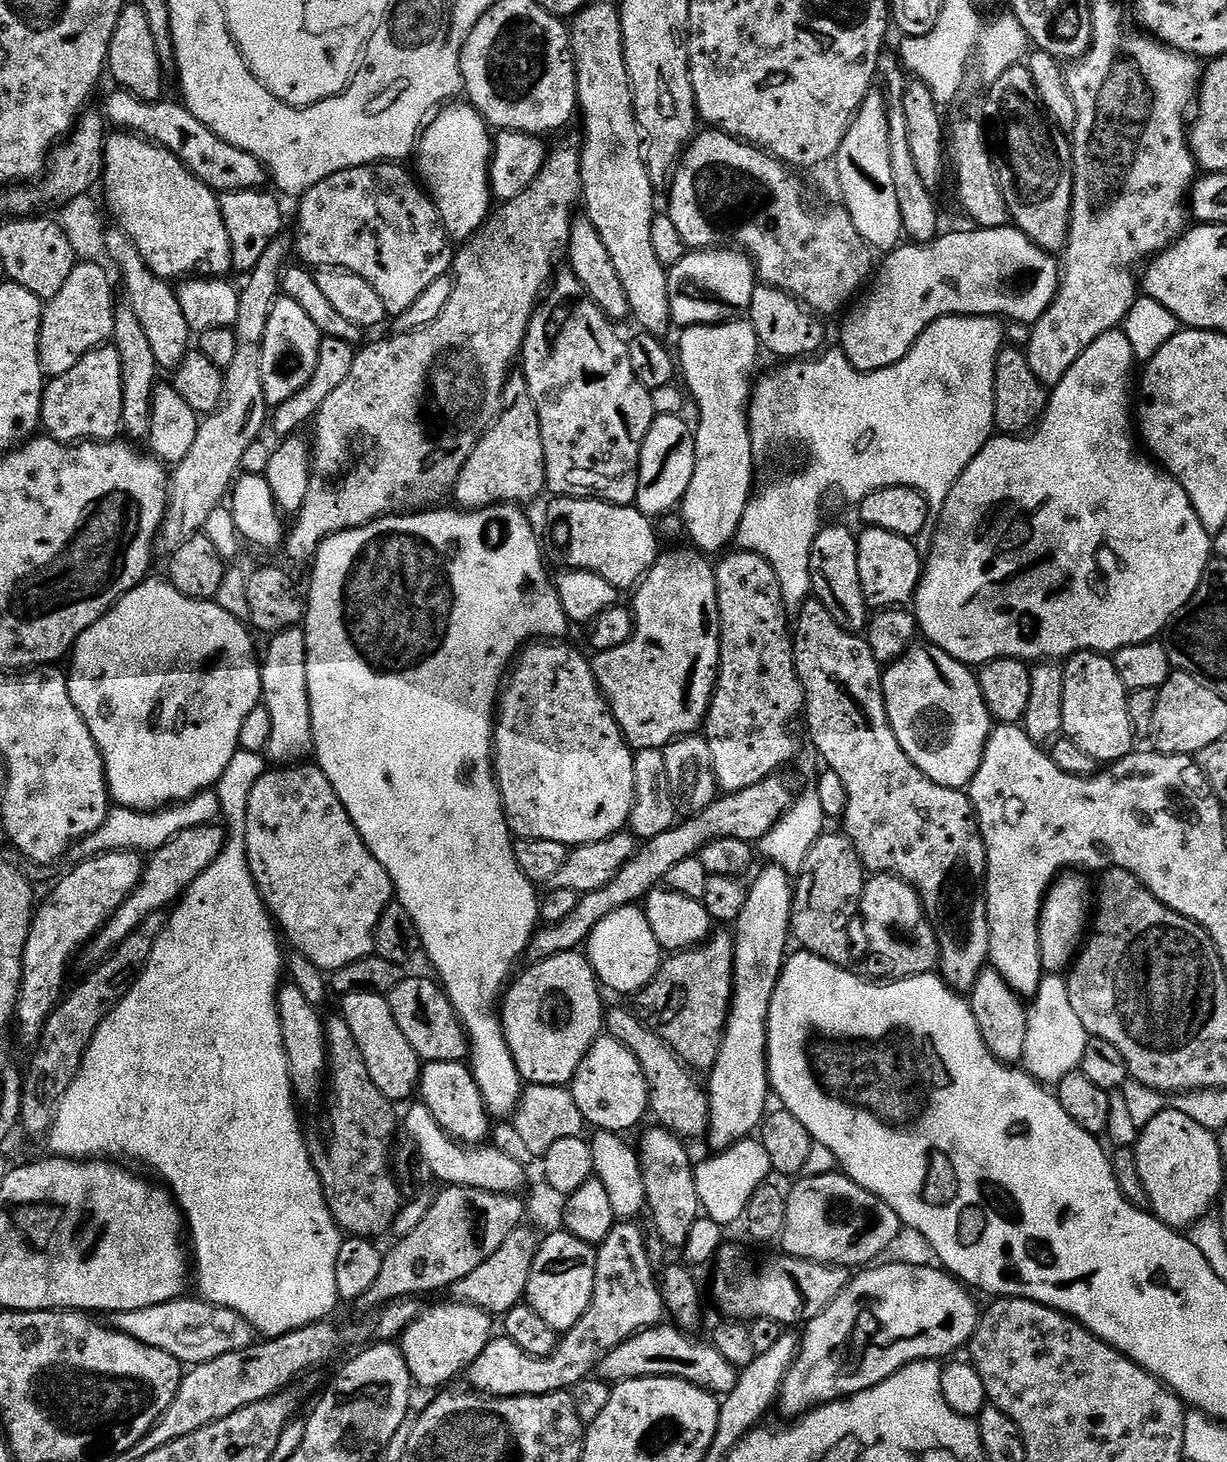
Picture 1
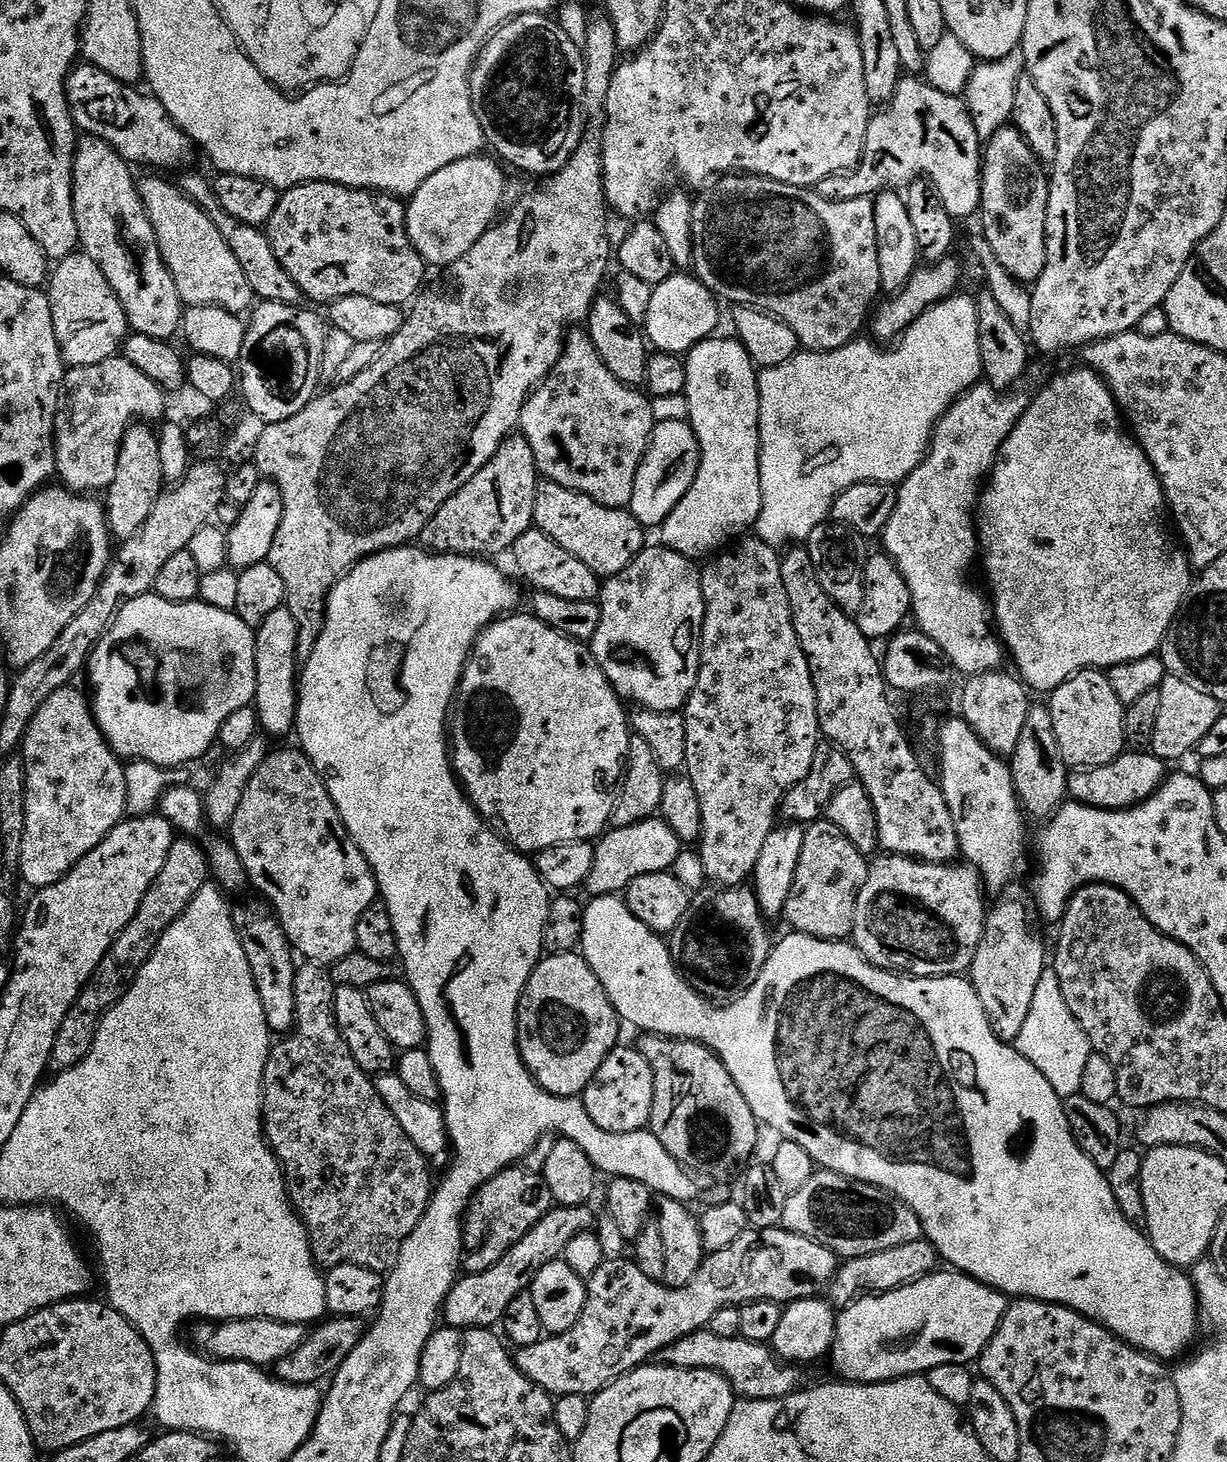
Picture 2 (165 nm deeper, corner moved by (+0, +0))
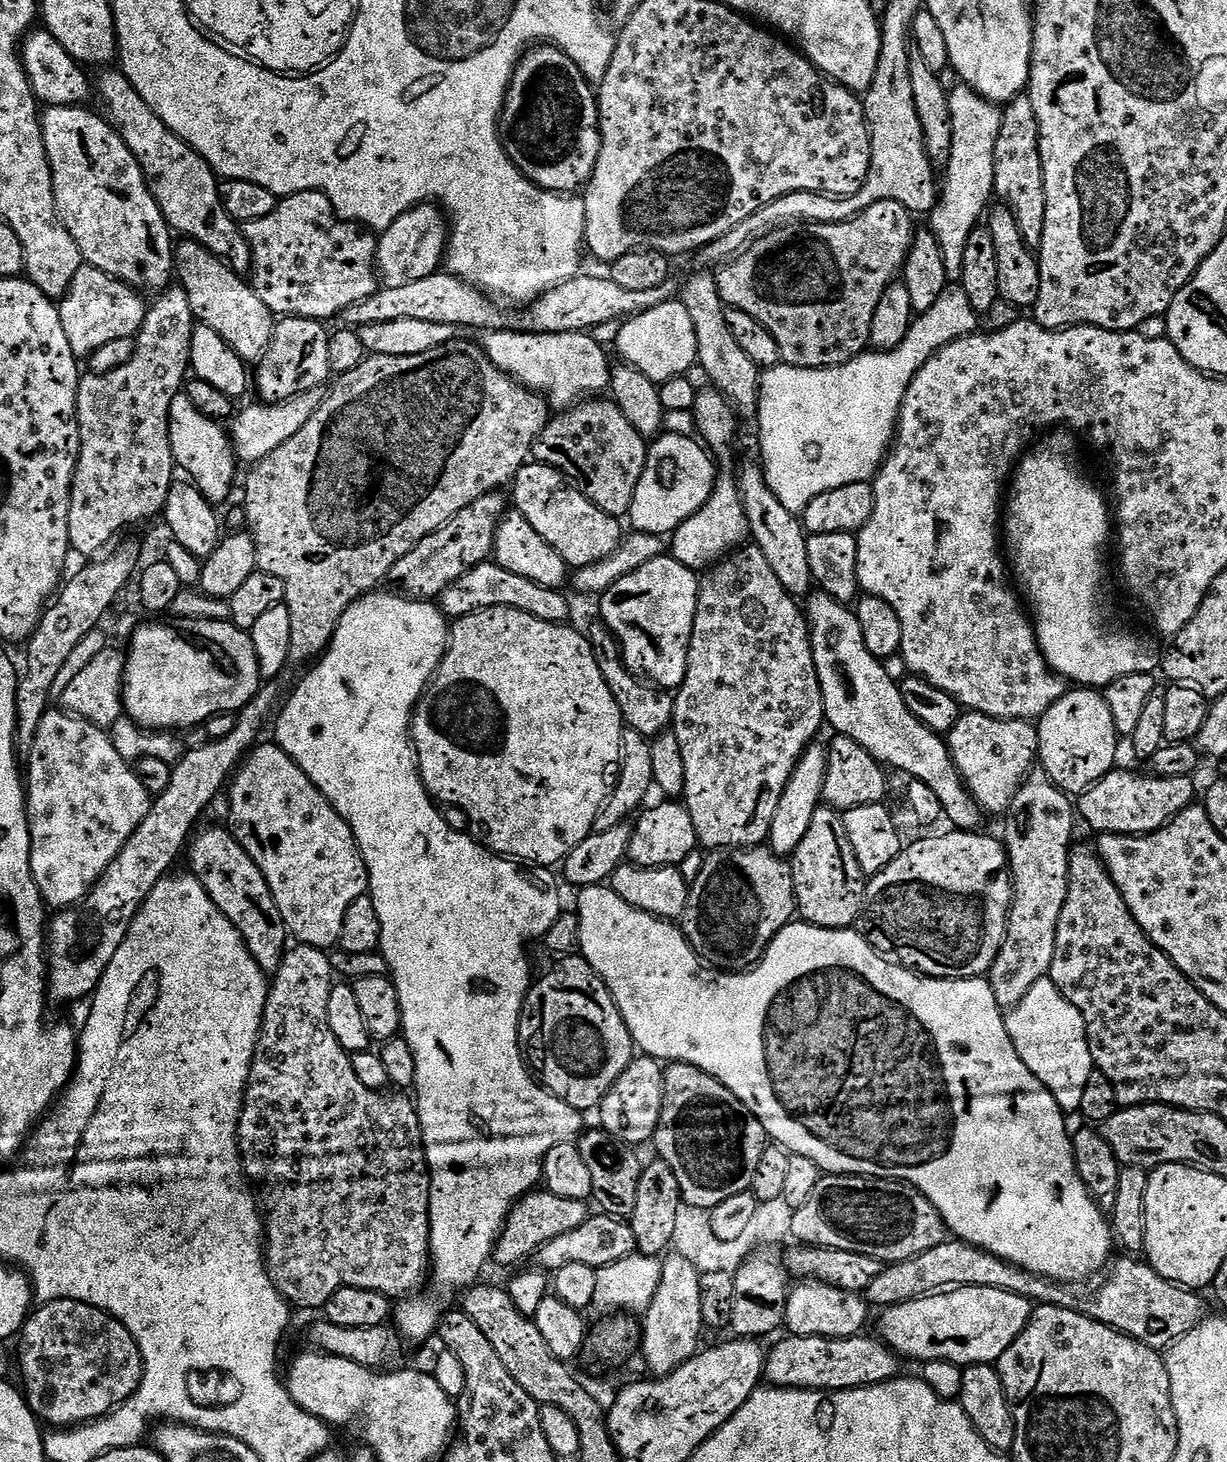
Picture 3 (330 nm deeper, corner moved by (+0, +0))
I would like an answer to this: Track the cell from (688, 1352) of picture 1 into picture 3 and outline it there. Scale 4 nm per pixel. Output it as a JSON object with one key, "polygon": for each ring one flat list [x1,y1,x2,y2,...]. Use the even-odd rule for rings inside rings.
{"polygon":[[784,1334,764,1358,764,1380,774,1388,809,1388,812,1392,841,1392,851,1388,866,1388,870,1384,884,1384,901,1375,901,1357,897,1356,875,1335,861,1334,846,1338,826,1338,825,1336,794,1336]]}

